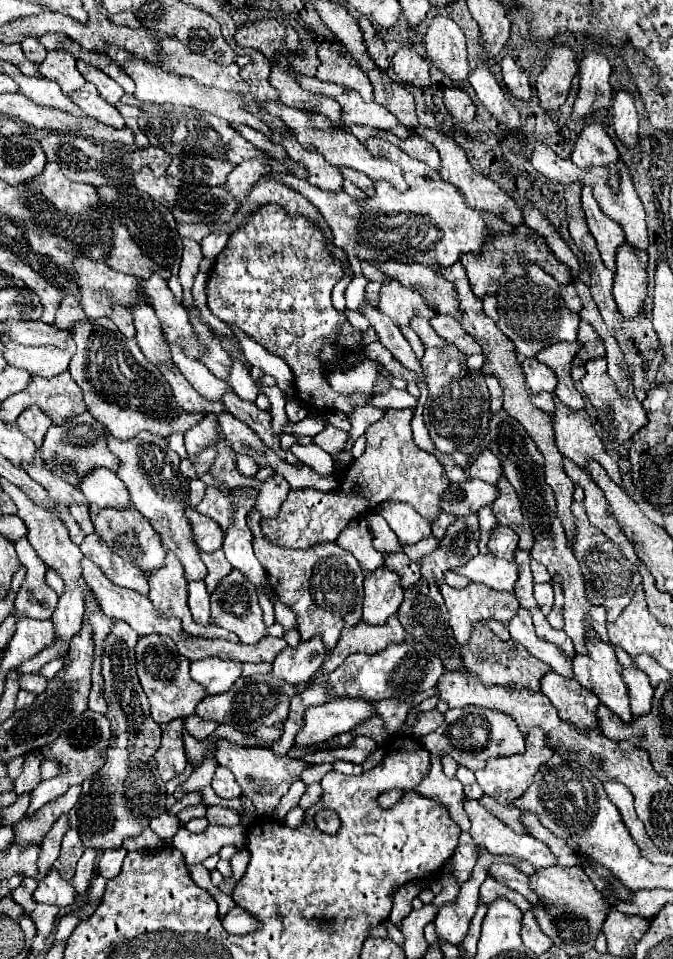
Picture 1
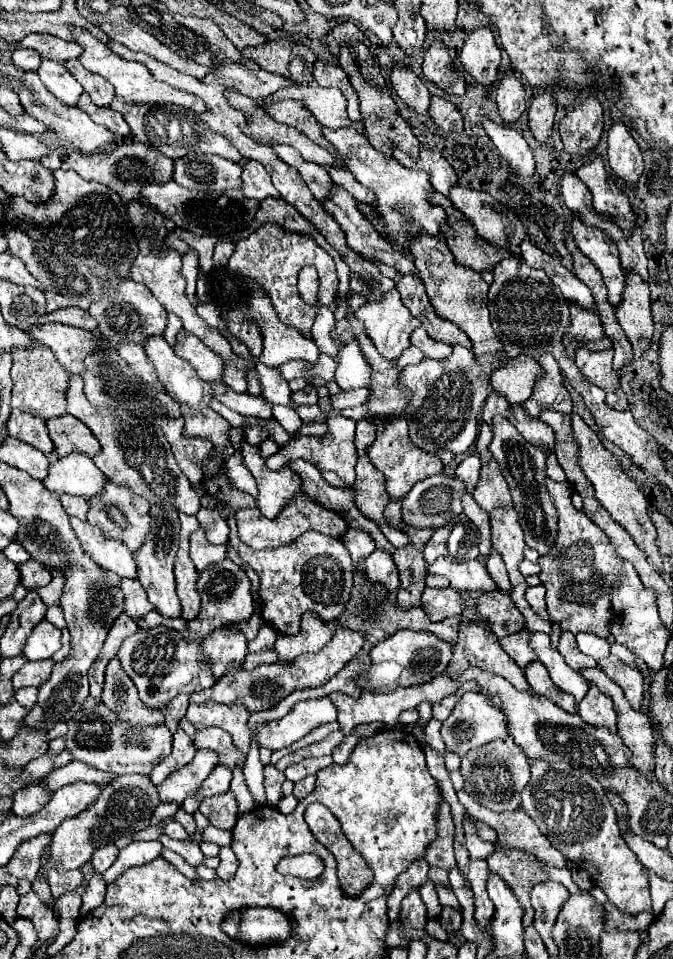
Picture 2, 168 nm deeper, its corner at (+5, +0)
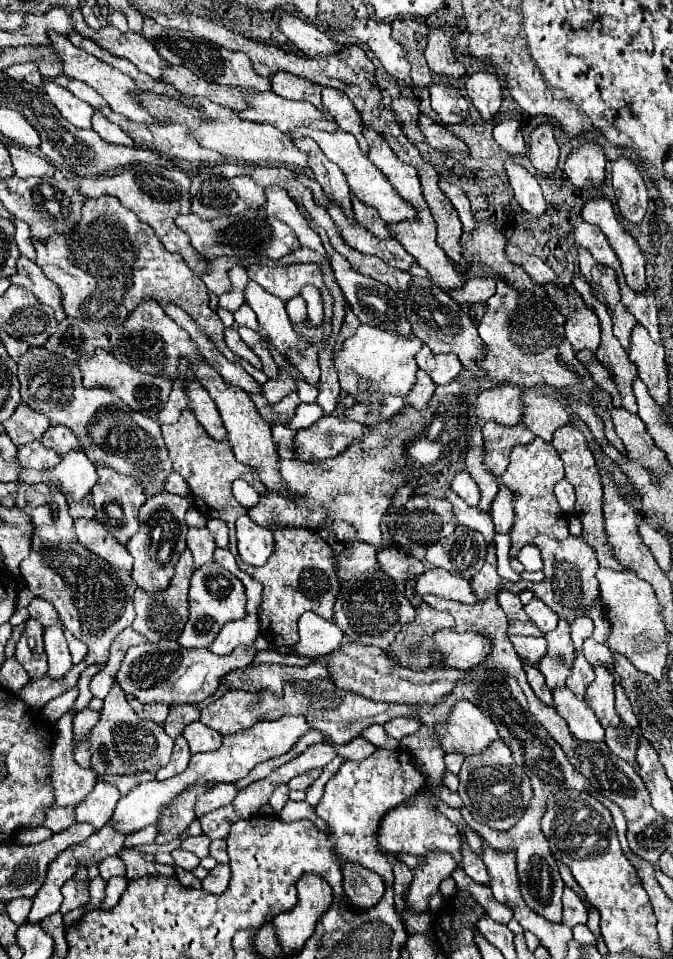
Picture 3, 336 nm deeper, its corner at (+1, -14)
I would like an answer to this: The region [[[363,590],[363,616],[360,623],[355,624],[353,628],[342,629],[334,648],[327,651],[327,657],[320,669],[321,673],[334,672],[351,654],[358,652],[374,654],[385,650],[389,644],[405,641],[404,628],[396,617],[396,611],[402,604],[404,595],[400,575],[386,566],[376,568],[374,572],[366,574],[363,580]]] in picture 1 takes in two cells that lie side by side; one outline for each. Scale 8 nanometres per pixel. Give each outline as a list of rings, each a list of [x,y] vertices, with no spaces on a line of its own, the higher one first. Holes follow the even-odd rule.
[[[386,566],[366,574],[363,590],[362,619],[373,625],[385,624],[390,616],[396,615],[403,601],[400,575]]]
[[[396,615],[390,616],[389,620],[382,625],[366,623],[361,619],[360,623],[355,624],[353,628],[342,629],[334,648],[327,651],[320,672],[334,672],[351,654],[358,652],[374,654],[385,650],[389,644],[402,643],[405,641],[404,632]]]

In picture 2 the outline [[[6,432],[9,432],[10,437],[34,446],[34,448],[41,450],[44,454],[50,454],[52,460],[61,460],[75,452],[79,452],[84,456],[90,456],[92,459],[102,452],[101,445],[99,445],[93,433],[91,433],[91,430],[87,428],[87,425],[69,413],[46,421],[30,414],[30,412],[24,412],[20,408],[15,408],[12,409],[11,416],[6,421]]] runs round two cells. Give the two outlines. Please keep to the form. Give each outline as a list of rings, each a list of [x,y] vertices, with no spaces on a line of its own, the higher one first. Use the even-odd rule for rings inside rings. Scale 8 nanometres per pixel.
[[[20,408],[12,409],[11,416],[6,421],[6,432],[9,432],[10,437],[34,446],[44,454],[53,451],[53,442],[49,437],[46,420],[30,412],[24,412]]]
[[[66,413],[61,417],[46,421],[49,437],[53,442],[52,460],[61,460],[79,452],[92,459],[102,452],[101,445],[91,430],[81,420]]]

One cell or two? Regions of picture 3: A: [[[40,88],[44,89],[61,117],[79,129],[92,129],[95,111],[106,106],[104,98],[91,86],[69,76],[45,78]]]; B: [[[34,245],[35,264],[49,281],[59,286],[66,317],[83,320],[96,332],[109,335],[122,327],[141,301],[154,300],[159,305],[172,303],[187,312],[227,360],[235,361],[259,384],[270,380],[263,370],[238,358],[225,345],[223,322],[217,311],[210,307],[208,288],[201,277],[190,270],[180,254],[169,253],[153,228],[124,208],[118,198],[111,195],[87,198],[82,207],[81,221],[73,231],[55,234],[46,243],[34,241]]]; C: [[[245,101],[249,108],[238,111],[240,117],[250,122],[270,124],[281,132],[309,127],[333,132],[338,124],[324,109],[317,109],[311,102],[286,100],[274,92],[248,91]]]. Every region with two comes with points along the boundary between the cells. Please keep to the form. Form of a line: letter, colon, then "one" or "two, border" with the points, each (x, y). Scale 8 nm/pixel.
A: two, border (44, 88), (43, 86), (48, 81), (54, 81), (96, 109)
B: one
C: one

